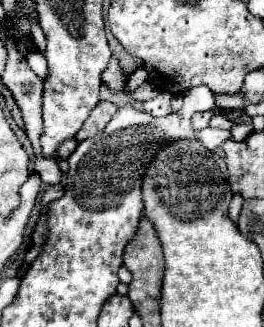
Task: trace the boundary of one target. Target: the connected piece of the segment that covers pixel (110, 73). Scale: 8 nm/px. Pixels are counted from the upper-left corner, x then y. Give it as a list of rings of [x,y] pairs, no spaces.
[[[115,56],[111,58],[109,68],[103,72],[103,82],[113,90],[123,90],[123,86],[125,86],[125,76],[123,76],[123,72],[119,68],[119,60]]]

